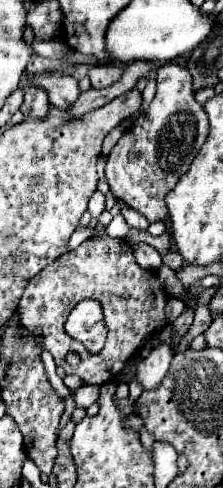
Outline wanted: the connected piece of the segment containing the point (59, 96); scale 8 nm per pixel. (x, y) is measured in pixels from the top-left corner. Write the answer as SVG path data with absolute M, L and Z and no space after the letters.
M40 74L32 76L30 82L44 88L48 92L50 104L60 110L68 110L80 96L78 80L68 74Z

